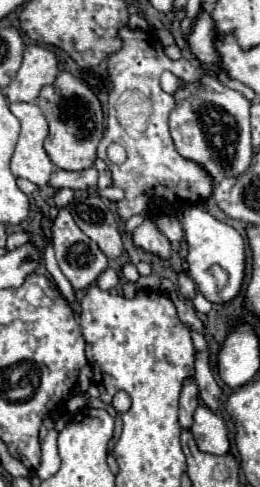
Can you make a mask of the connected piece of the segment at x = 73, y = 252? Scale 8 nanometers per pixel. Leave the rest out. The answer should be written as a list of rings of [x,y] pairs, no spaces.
[[[67,208],[59,210],[51,232],[53,232],[53,248],[55,248],[55,256],[57,256],[61,272],[71,282],[73,290],[85,290],[107,268],[107,256],[99,250],[99,246],[87,234],[83,234],[79,230],[79,226],[75,224],[75,220]]]

